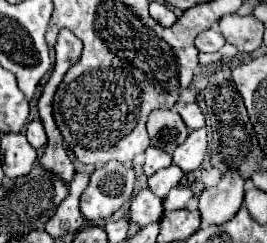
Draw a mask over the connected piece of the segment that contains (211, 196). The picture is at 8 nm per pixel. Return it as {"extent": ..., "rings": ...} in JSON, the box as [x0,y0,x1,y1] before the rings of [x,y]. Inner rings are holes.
{"extent":[198,172,244,224],"rings":[[[238,172],[222,174],[220,182],[200,194],[198,210],[208,224],[222,224],[230,220],[244,200],[244,178]]]}

